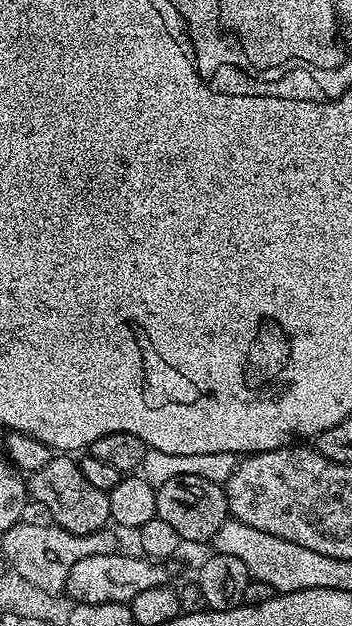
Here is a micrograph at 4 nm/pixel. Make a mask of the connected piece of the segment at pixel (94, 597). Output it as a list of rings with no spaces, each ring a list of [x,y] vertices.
[[[120,552],[92,554],[75,568],[71,568],[71,576],[67,576],[64,593],[77,604],[111,604],[112,602],[129,603],[139,592],[147,588],[159,588],[170,585],[168,561],[155,562],[144,556],[136,558]]]

